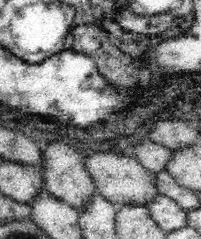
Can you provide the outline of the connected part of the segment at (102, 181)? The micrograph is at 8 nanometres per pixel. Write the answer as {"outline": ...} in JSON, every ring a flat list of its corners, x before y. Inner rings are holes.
{"outline":[[94,153,86,156,86,165,89,174,99,187,99,194,111,204,145,206,150,208,159,199,157,173,145,168,135,156,114,153]]}

